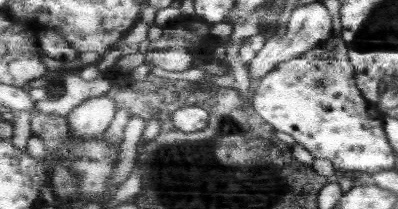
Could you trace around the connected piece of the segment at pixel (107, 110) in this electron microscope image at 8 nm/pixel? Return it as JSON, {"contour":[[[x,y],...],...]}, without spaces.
{"contour":[[[106,95],[91,97],[76,106],[66,118],[70,120],[72,135],[80,135],[78,141],[100,135],[108,128],[116,112],[115,99]]]}

